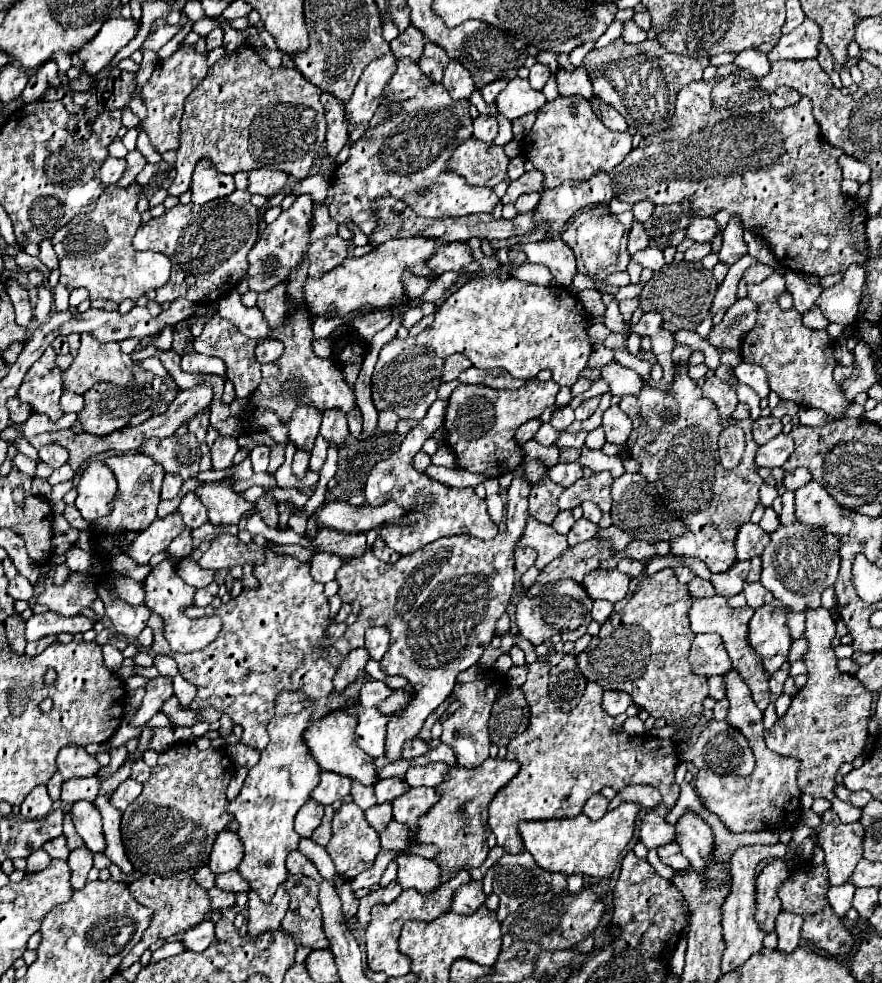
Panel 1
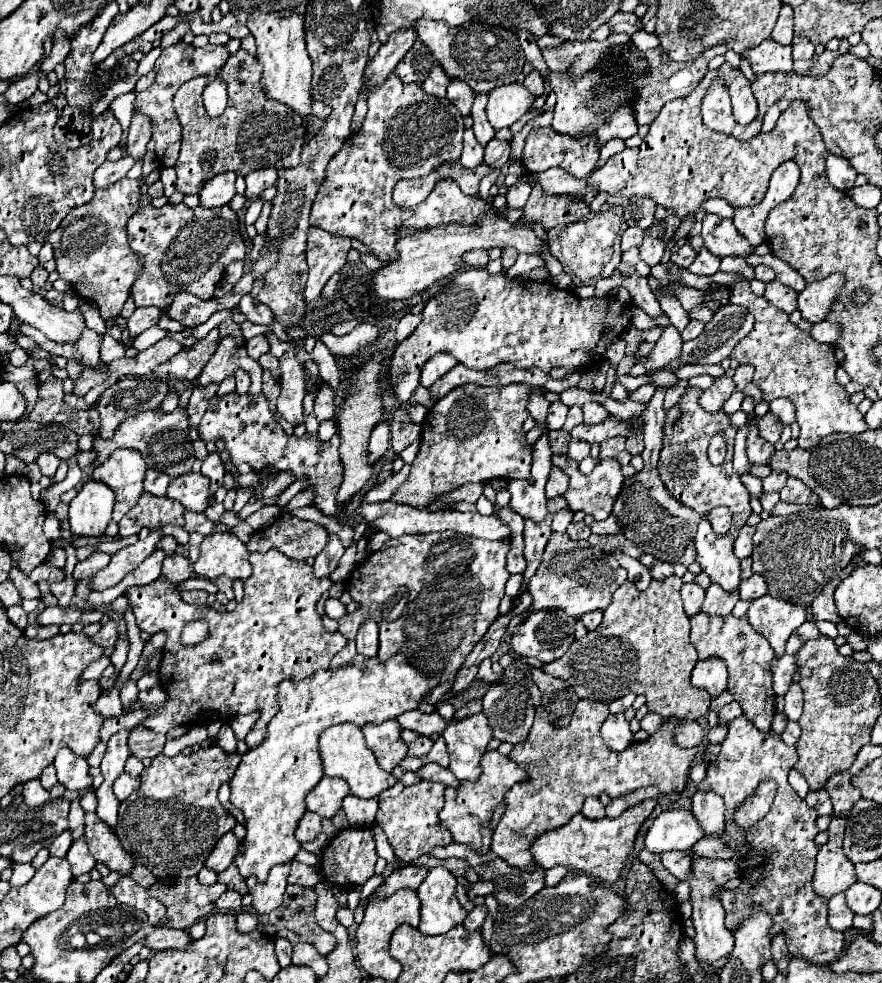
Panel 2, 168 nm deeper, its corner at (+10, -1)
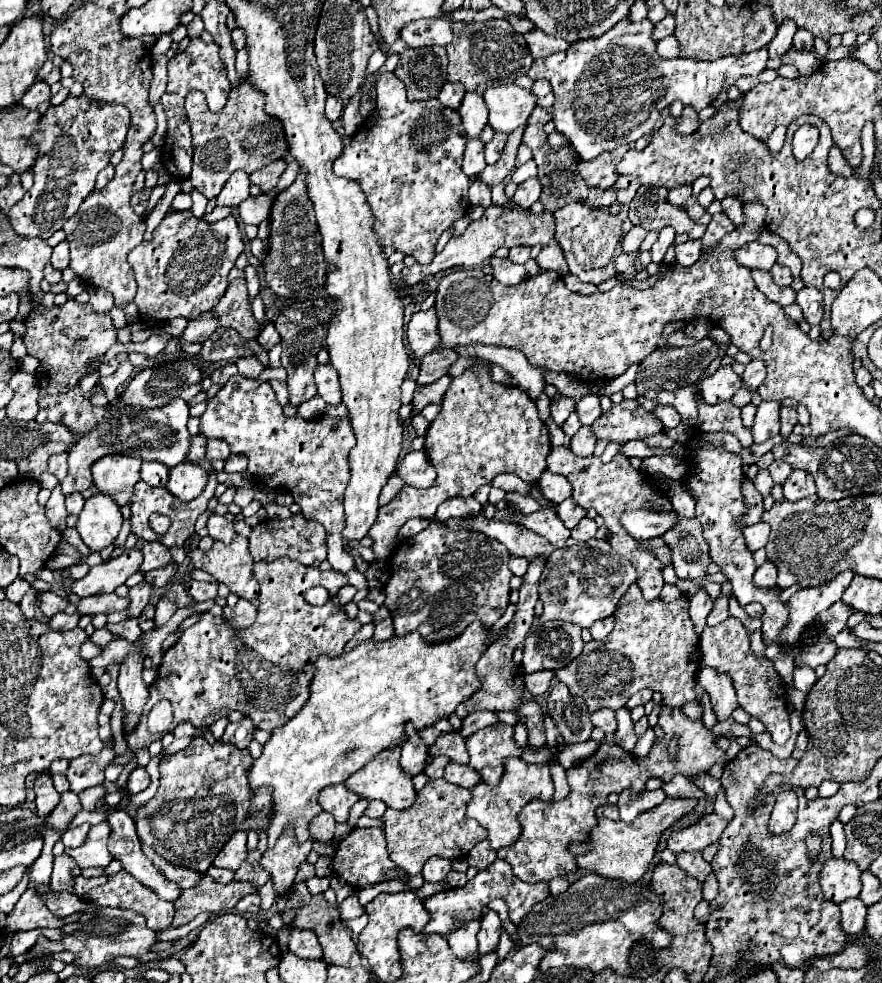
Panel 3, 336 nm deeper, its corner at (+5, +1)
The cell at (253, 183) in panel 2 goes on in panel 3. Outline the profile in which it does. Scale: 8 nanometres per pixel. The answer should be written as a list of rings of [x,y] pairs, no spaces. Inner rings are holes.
[[[284,159],[274,161],[272,165],[266,165],[266,167],[258,169],[258,171],[254,171],[254,173],[250,175],[250,181],[252,181],[254,185],[258,185],[262,191],[270,191],[270,189],[276,187],[276,183],[278,183],[280,175],[284,173],[284,169],[286,169],[286,161],[284,161]]]

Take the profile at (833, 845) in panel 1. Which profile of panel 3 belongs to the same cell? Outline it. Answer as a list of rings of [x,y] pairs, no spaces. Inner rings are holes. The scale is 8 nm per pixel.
[[[828,859],[820,873],[820,887],[824,897],[836,905],[858,897],[862,889],[860,869],[846,859]]]

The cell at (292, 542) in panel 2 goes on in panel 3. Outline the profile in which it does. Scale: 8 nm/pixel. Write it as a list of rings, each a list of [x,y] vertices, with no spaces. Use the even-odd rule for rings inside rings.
[[[296,513],[288,519],[266,519],[252,529],[250,535],[250,557],[254,563],[258,561],[274,561],[280,557],[290,557],[302,565],[318,567],[326,559],[326,531],[318,521],[304,519],[302,513]]]

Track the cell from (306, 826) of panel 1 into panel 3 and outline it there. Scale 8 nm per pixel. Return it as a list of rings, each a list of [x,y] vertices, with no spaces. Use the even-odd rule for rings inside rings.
[[[322,811],[320,815],[314,817],[314,821],[310,823],[310,835],[320,841],[320,843],[326,843],[334,837],[334,827],[336,827],[336,821],[330,813]]]

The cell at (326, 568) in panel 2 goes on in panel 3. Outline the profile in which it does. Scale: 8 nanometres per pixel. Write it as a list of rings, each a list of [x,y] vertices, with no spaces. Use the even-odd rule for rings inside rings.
[[[234,375],[220,393],[208,401],[206,411],[200,415],[200,431],[208,439],[224,439],[232,453],[246,455],[246,471],[254,477],[256,485],[286,489],[294,497],[294,503],[300,505],[300,513],[306,519],[316,519],[324,525],[328,533],[328,561],[334,571],[346,573],[354,567],[354,559],[344,551],[342,539],[342,497],[350,477],[348,453],[356,445],[348,417],[286,417],[268,381]]]

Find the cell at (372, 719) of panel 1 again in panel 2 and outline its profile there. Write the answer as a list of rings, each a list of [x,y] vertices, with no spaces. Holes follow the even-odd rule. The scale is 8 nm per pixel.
[[[389,719],[381,725],[365,723],[361,731],[365,735],[367,747],[375,753],[379,765],[391,773],[407,753],[407,745],[401,741],[401,725]]]

